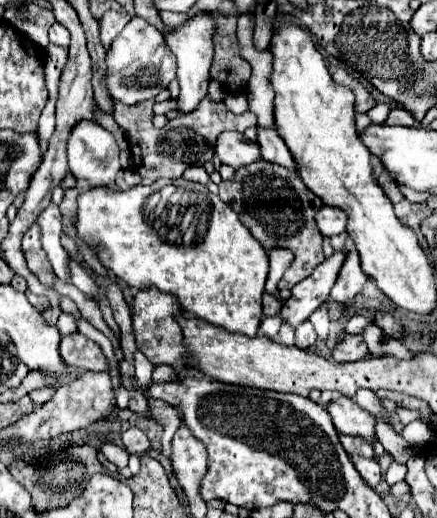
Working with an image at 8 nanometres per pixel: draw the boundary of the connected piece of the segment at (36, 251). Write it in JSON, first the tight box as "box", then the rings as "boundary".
{"box":[23,225,55,289],"boundary":[[[33,225],[25,237],[23,237],[23,249],[25,249],[25,257],[27,257],[27,265],[29,269],[39,277],[39,281],[53,289],[53,281],[55,281],[55,275],[51,271],[51,263],[41,247],[41,241],[39,241],[39,227]]]}

